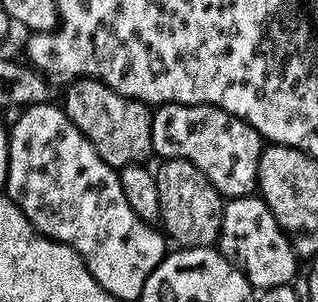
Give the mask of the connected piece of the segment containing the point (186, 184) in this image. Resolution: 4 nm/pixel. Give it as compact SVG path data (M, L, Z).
M178 157L166 160L161 170L156 170L159 183L160 224L165 225L164 232L170 242L178 241L178 246L186 249L208 249L216 246L217 236L221 234L221 220L225 210L225 201L220 191L189 161Z

